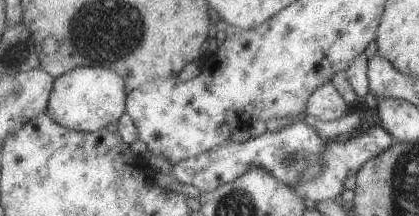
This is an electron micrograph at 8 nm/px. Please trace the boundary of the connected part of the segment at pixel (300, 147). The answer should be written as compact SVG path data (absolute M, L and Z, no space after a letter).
M297 119L277 131L267 130L242 143L229 140L225 145L213 147L196 157L178 162L173 167L171 177L183 184L191 184L202 192L211 192L218 186L238 179L252 167L259 167L270 172L279 182L293 188L300 180L313 180L321 174L328 142L305 119Z

